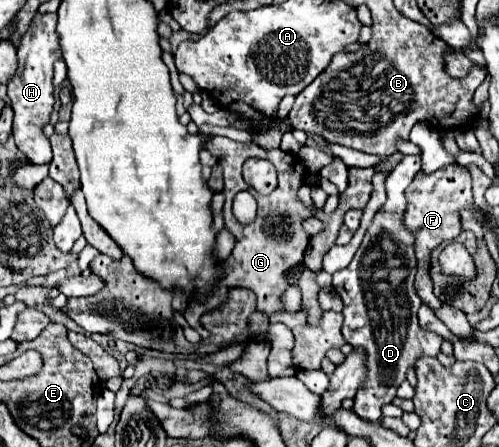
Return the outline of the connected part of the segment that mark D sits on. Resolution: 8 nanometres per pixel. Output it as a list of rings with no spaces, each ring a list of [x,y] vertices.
[[[405,155],[389,173],[385,181],[385,205],[375,213],[349,267],[333,273],[333,287],[345,303],[343,337],[353,349],[361,349],[367,355],[367,379],[361,383],[353,407],[353,413],[365,421],[379,421],[383,403],[395,399],[395,391],[405,381],[407,369],[415,365],[419,355],[435,357],[443,343],[443,337],[419,327],[417,309],[421,307],[421,297],[415,291],[415,237],[403,223],[403,213],[407,209],[405,189],[411,185],[419,169],[421,157]]]

